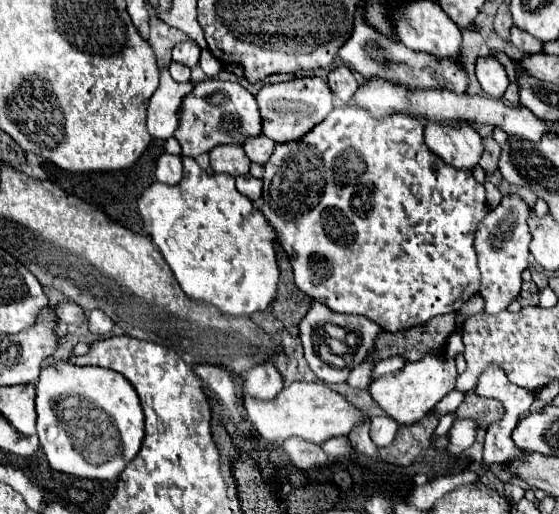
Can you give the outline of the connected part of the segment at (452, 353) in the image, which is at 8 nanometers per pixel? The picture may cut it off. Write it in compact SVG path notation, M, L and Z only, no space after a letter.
M453 333L447 342L446 353L453 359L464 351L464 344L462 337L457 333Z

